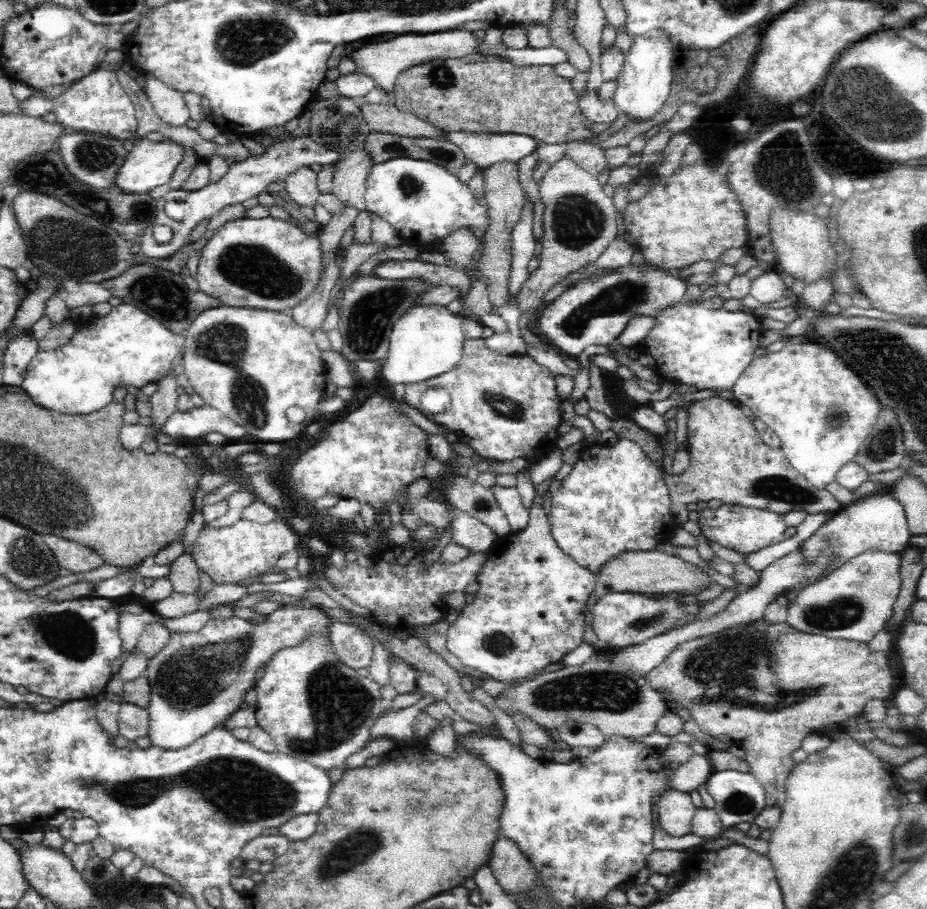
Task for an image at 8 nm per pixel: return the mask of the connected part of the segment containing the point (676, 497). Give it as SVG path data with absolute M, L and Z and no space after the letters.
M713 396L708 399L704 399L702 401L696 401L692 403L688 412L688 423L687 423L687 437L688 437L688 454L690 455L690 465L687 470L683 474L666 474L663 471L663 481L665 486L668 487L668 495L670 495L671 501L671 513L672 518L674 519L675 524L680 527L681 523L688 520L688 510L687 504L690 502L708 502L709 500L720 500L720 502L724 502L726 504L731 505L740 505L746 508L757 508L764 509L770 512L776 512L780 514L786 514L787 512L792 512L792 510L802 510L802 512L806 512L806 514L820 514L820 512L838 512L840 508L842 508L842 504L840 504L829 491L826 491L825 488L818 488L816 485L812 485L806 477L802 476L794 467L788 462L786 459L786 455L782 452L780 448L774 449L770 448L768 445L763 443L761 436L758 434L758 431L755 429L753 425L753 421L751 421L743 412L740 410L740 407L737 406L736 402L729 401L727 399L723 399L721 397Z

